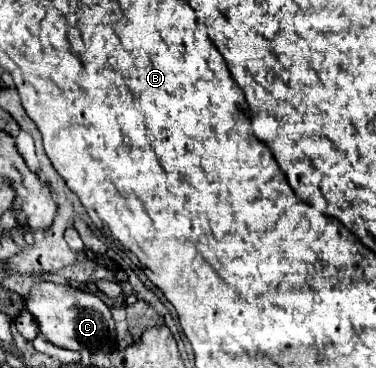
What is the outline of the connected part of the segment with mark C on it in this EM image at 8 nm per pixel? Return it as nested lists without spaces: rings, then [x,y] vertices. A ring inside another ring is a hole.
[[[38,282],[30,288],[24,298],[26,310],[34,316],[40,334],[62,348],[70,350],[112,350],[112,342],[116,338],[114,320],[110,308],[94,294],[80,292],[72,286],[62,286],[54,282]]]

